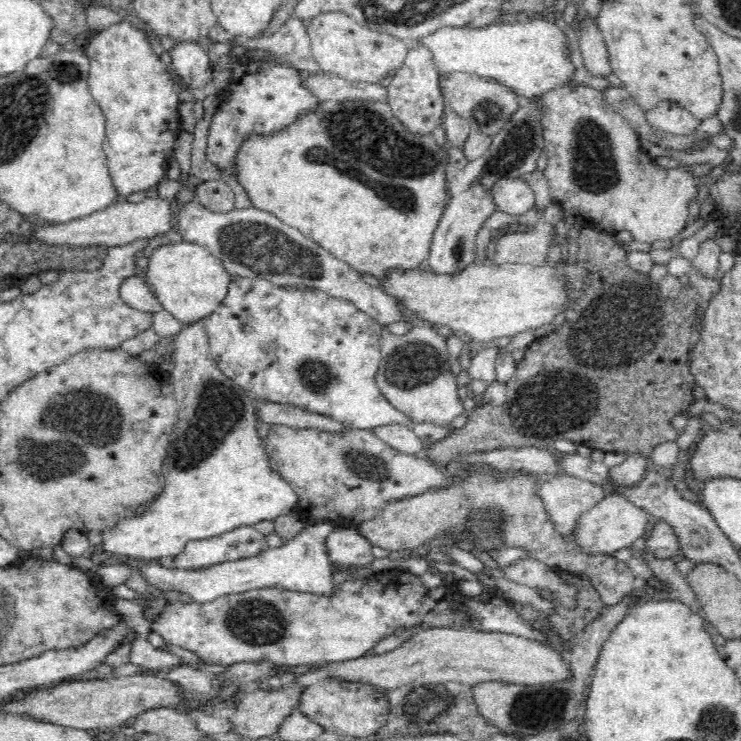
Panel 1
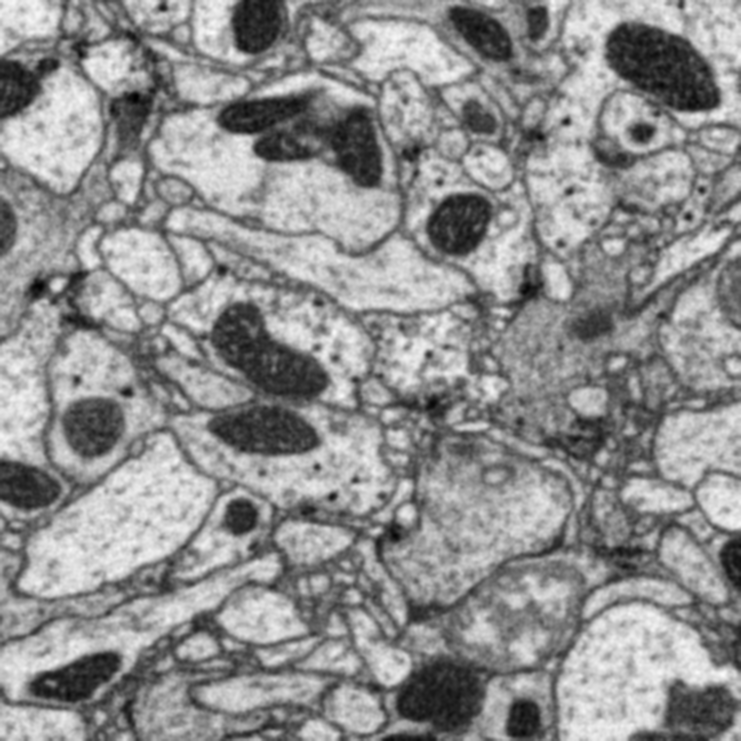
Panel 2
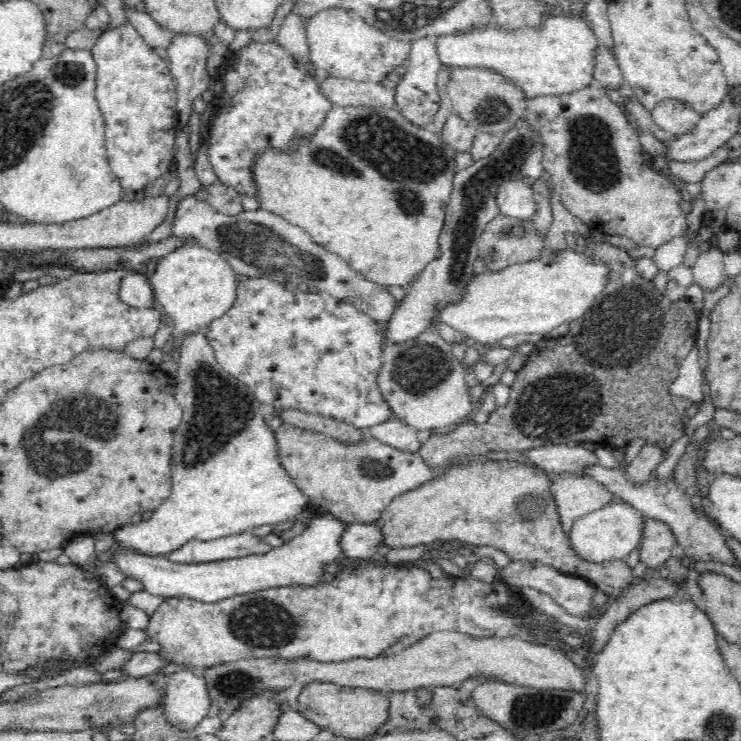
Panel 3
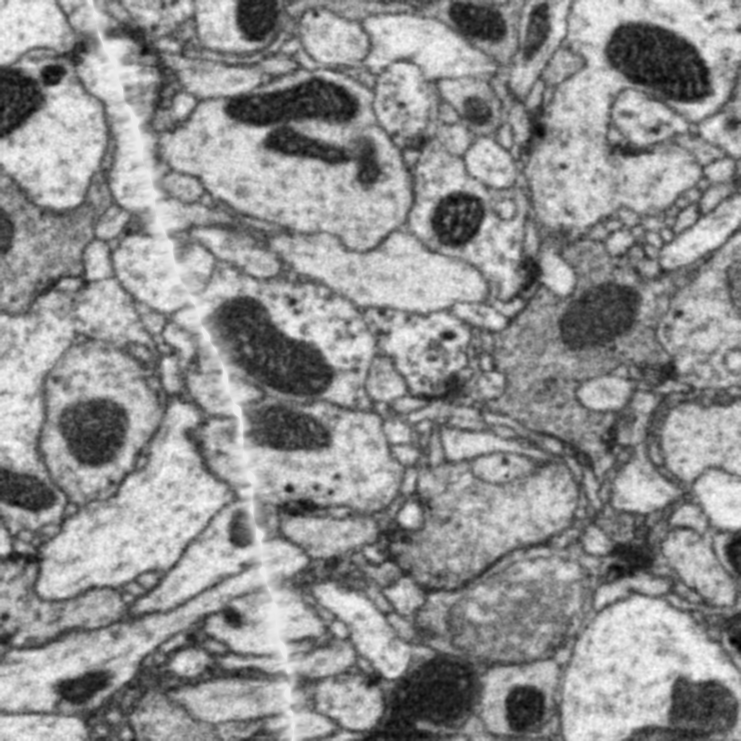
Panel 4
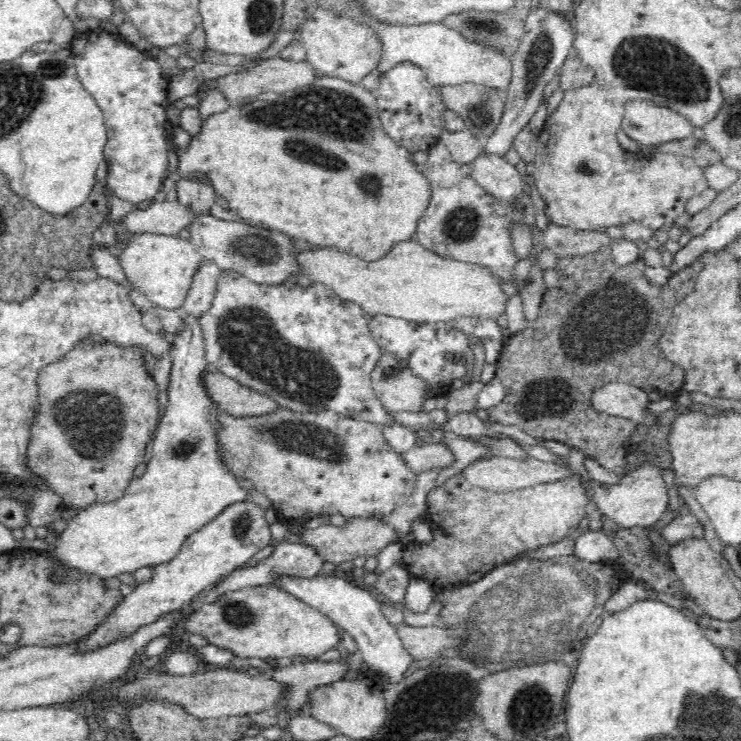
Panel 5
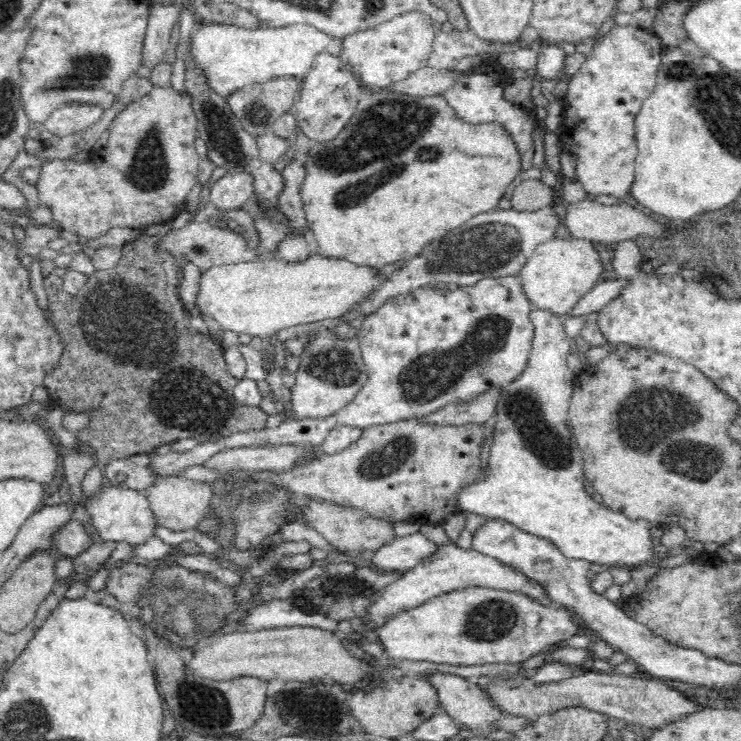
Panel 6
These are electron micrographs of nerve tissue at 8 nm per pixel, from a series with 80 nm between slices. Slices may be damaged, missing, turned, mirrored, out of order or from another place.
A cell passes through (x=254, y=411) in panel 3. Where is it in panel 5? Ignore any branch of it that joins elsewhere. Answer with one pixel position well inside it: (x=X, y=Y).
(x=184, y=485)

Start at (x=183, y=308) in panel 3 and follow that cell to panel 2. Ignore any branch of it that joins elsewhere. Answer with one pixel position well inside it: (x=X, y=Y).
(x=139, y=258)

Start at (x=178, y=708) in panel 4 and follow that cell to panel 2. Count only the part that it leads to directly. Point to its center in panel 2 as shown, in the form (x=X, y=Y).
(x=163, y=714)

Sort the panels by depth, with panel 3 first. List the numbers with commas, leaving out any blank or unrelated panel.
3, 1, 6, 5, 4, 2

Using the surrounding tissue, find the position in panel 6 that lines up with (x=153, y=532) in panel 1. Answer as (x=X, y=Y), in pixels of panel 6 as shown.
(x=587, y=532)

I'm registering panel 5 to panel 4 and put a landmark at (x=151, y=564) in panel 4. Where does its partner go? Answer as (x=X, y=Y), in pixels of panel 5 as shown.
(x=150, y=558)

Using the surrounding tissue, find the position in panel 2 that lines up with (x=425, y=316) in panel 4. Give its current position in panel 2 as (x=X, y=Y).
(x=426, y=322)

